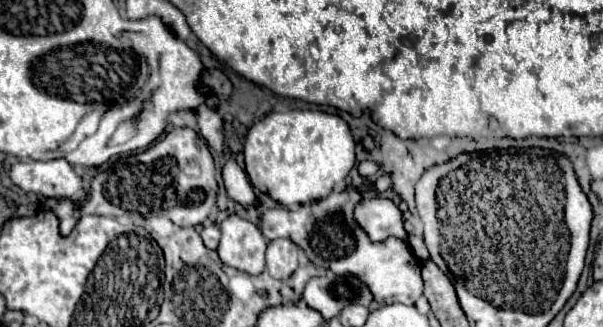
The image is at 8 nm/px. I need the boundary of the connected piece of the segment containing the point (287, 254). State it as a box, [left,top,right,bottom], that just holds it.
[266,239,298,279]

